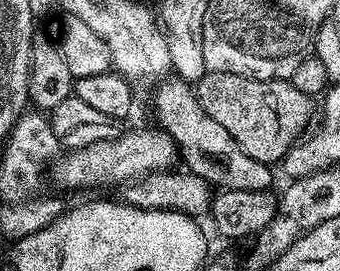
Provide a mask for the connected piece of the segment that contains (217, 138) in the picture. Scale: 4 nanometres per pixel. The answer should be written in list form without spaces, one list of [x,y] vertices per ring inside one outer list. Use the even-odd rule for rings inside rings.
[[[163,79],[158,82],[159,90],[155,93],[155,105],[159,108],[158,128],[166,131],[175,140],[181,161],[184,161],[190,172],[201,175],[216,190],[236,189],[237,191],[261,191],[271,189],[272,166],[254,161],[221,127],[216,123],[199,102],[196,90],[188,82],[182,79],[167,81]],[[219,157],[219,165],[215,160]]]

